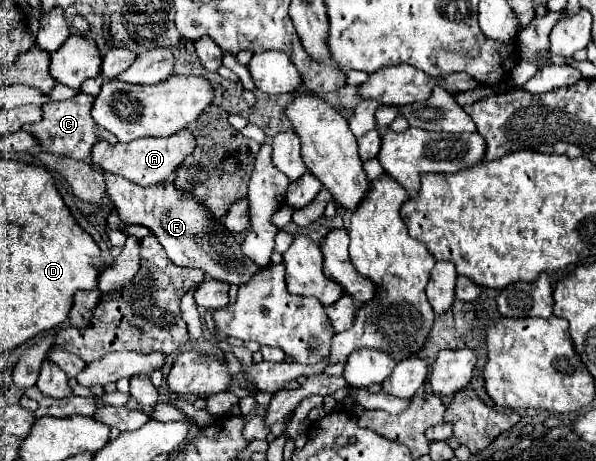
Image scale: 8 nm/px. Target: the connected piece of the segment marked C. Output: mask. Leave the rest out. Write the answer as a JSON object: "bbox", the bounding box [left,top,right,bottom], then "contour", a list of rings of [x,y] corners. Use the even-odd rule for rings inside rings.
{"bbox":[25,93,117,161],"contour":[[[79,93],[67,101],[51,101],[43,105],[43,119],[39,123],[33,123],[29,127],[25,127],[25,131],[29,131],[33,137],[37,137],[37,141],[41,143],[41,147],[49,153],[59,153],[59,155],[67,155],[73,157],[77,161],[85,161],[91,155],[91,147],[105,139],[115,143],[117,139],[111,137],[109,131],[101,129],[93,117],[91,117],[91,107],[93,107],[95,97],[87,95],[87,93]]]}

